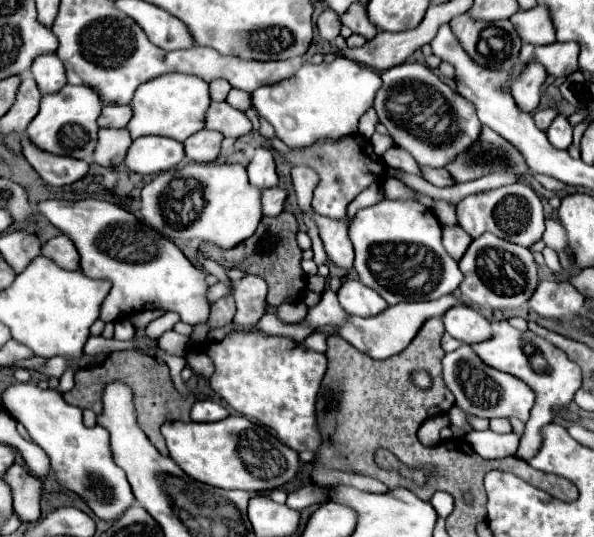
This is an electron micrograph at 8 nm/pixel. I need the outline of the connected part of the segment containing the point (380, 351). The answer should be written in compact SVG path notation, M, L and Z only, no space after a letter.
M442 296L438 300L430 300L430 302L400 302L396 306L388 306L384 312L376 314L376 316L370 316L370 318L360 318L360 316L348 316L346 324L342 326L322 326L318 328L316 332L320 334L336 334L340 338L344 338L346 342L350 342L354 348L358 348L360 352L368 354L370 358L376 358L376 360L384 360L384 358L390 358L398 352L402 352L412 340L414 336L418 334L418 330L422 328L422 324L434 316L442 318L446 314L446 310L450 310L452 306L460 306L460 304L466 304L464 300L456 298L456 296Z

